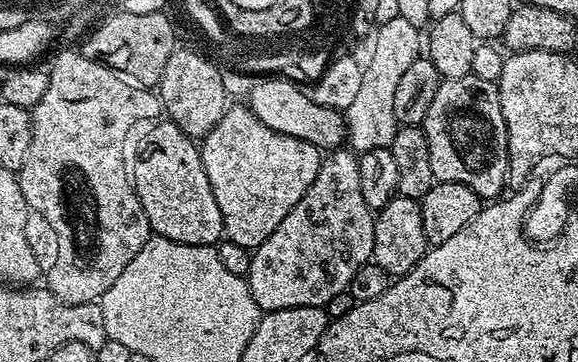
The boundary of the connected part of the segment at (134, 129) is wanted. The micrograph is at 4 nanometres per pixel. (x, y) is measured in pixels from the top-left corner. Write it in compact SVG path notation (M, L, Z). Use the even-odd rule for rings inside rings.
M62 50L46 72L46 95L30 110L32 138L26 159L18 170L22 199L26 199L32 216L28 242L38 259L48 292L71 305L99 302L103 293L114 287L114 279L122 275L126 263L153 236L128 165L126 169L124 152L135 137L143 138L156 124L162 113L160 98L151 88L136 84L101 61L90 59L83 51Z

